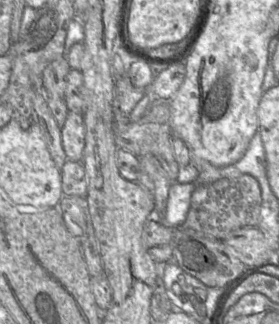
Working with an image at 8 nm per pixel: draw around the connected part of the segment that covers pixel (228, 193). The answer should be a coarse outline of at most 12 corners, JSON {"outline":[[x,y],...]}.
{"outline":[[253,176],[193,191],[180,227],[224,241],[257,226]]}

